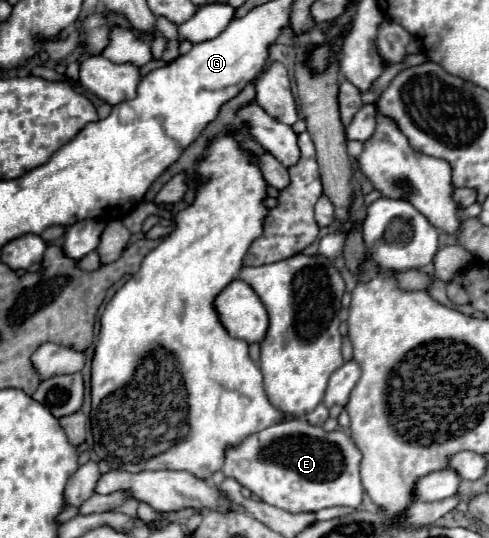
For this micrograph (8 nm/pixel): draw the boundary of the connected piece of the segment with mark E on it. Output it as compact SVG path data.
M290 420L274 424L250 434L240 446L230 448L222 472L238 480L260 500L286 512L318 512L330 506L358 508L364 488L360 484L358 462L360 452L344 430L324 432L306 420Z

